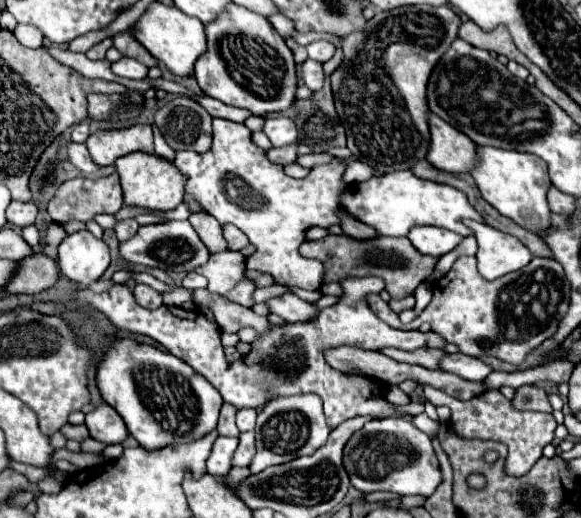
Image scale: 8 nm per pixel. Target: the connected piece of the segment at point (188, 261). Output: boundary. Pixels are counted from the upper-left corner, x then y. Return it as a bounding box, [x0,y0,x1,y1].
[120,221,210,273]

